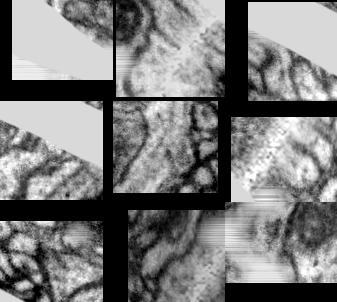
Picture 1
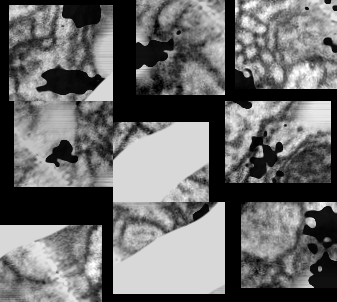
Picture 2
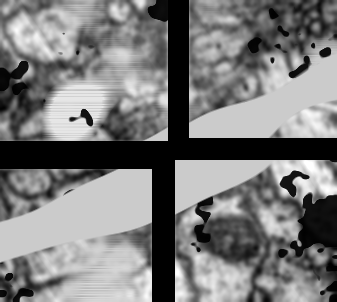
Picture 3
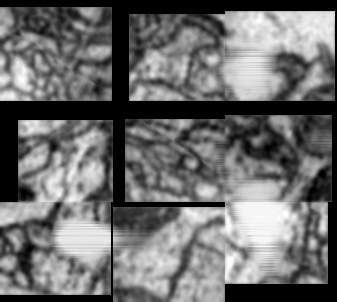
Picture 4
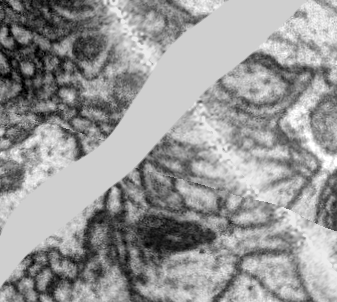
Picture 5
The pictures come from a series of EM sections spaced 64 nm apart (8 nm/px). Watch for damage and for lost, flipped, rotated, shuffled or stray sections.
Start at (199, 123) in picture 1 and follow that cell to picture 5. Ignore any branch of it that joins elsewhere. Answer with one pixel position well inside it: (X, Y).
(154, 22)

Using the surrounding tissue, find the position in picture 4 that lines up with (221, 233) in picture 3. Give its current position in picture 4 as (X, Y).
(141, 214)

